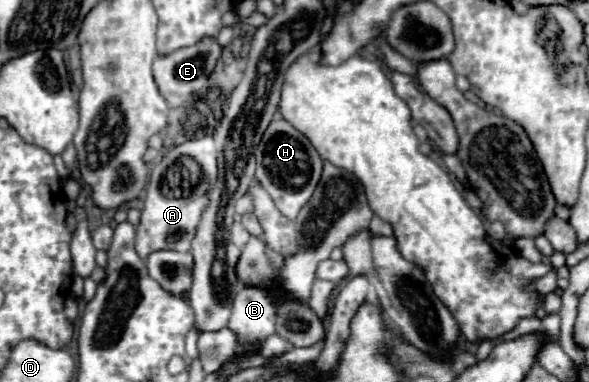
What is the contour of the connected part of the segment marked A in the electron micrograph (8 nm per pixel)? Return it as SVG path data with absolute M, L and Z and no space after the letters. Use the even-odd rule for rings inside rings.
M210 136L200 138L200 140L188 140L176 148L172 148L160 164L156 164L152 168L150 174L150 184L146 190L146 200L144 200L144 210L140 216L140 224L136 228L136 252L140 258L148 258L152 252L156 250L176 250L176 252L188 252L190 250L190 242L194 238L200 214L208 202L206 192L212 188L212 184L216 182L216 146L214 140Z

